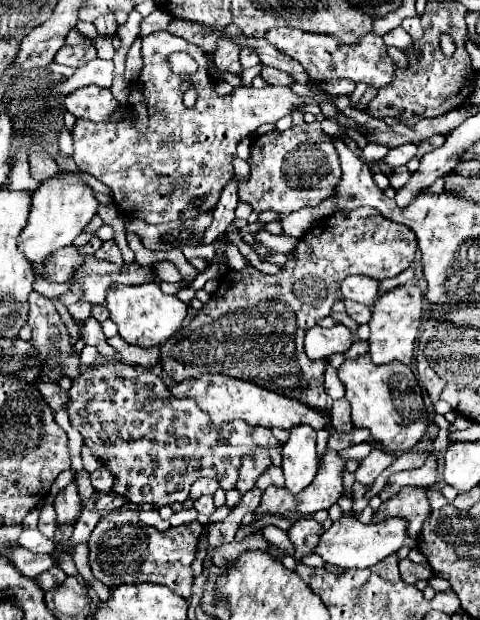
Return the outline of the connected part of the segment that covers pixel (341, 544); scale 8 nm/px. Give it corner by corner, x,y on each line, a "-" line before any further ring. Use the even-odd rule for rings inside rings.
344,515
328,531
324,531
316,553
330,565
338,565
338,567
346,567
346,569
354,569
354,567
356,569
366,569
366,567
372,567
372,565
380,563
390,553
396,553
402,547
408,547
408,549
416,547
416,541
408,535
408,521
406,519
394,517
394,519
380,521
380,523
364,525
358,519
352,519
352,517

